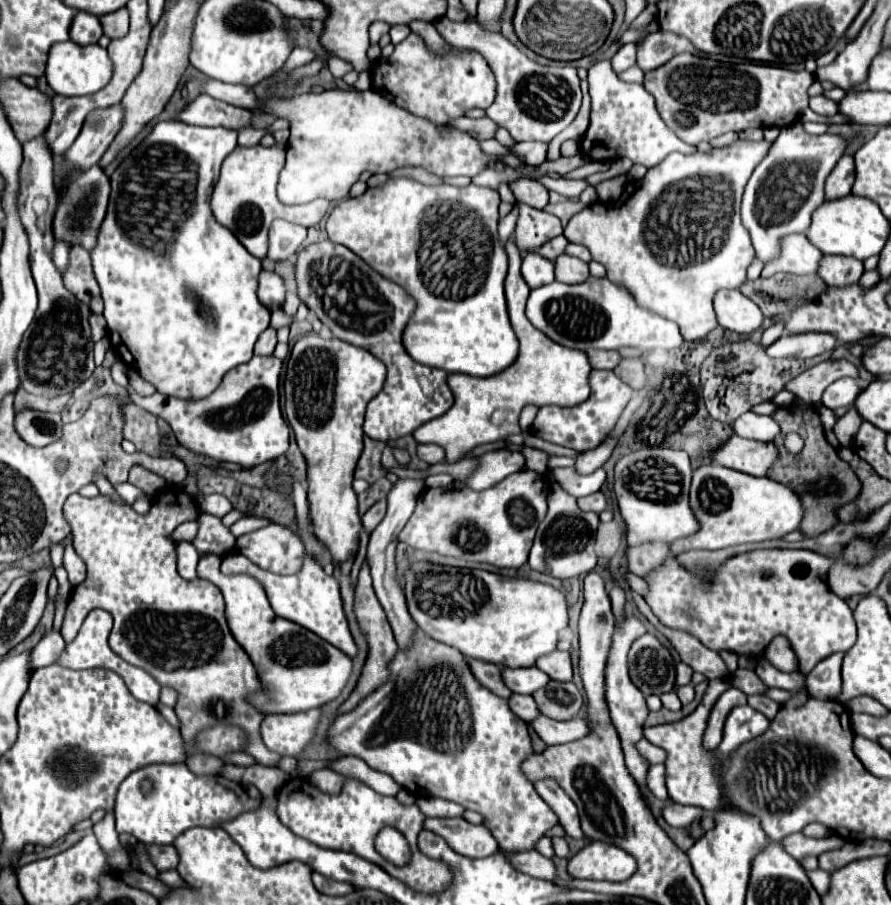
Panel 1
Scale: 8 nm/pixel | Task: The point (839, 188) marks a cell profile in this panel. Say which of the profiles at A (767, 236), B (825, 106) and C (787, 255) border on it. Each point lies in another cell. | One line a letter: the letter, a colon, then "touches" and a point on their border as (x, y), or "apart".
A: touches (828, 175)
B: apart
C: apart

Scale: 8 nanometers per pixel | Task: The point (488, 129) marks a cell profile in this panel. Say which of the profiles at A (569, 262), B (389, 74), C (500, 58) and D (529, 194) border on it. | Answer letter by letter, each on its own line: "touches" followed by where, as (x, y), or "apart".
A: apart
B: touches (456, 118)
C: touches (493, 120)
D: apart

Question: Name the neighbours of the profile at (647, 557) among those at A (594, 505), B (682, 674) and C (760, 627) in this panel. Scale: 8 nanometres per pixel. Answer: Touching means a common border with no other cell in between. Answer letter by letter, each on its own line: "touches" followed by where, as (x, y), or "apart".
A: apart
B: apart
C: touches (657, 565)

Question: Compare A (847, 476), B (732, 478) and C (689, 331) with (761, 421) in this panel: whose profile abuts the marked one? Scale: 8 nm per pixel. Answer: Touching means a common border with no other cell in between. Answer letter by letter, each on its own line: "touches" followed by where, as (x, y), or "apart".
A: touches (778, 426)
B: apart
C: apart

